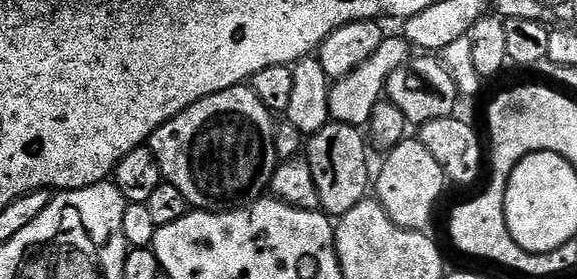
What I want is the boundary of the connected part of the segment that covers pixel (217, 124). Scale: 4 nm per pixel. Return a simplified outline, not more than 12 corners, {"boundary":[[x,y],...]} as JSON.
{"boundary":[[248,84],[204,97],[147,142],[197,211],[248,207],[279,164]]}

